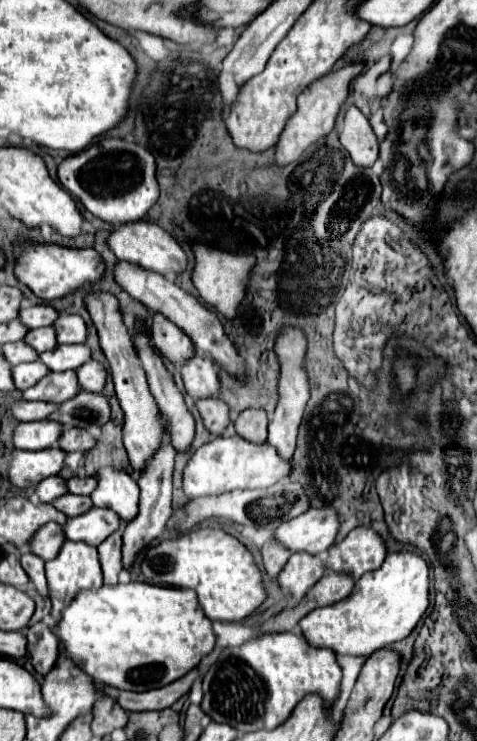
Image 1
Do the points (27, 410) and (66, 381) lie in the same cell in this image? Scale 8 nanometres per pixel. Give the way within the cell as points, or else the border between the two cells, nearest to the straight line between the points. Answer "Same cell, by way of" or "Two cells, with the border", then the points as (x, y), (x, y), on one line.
Two cells, with the border (21, 399), (45, 401), (57, 404)

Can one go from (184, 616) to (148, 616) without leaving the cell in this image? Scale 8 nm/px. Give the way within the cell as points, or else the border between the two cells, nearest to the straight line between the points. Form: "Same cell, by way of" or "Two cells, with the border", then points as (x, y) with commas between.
Same cell, by way of (161, 625)

